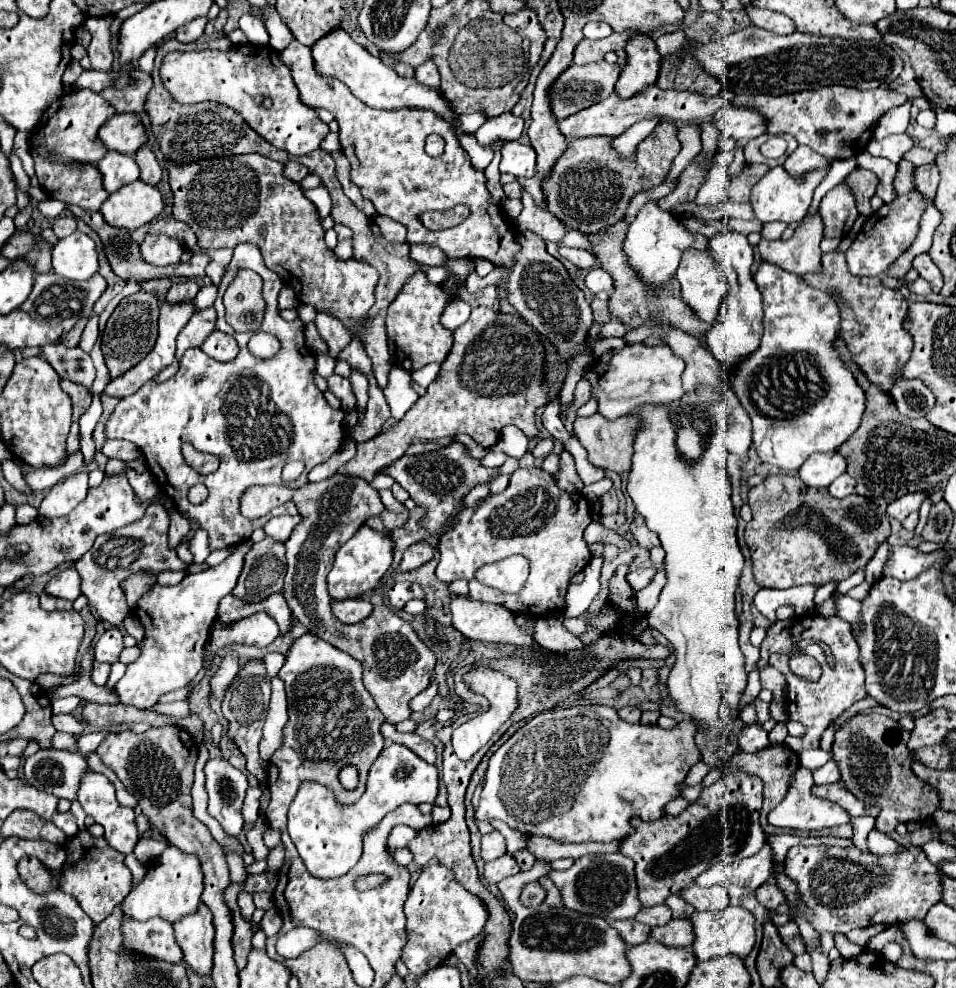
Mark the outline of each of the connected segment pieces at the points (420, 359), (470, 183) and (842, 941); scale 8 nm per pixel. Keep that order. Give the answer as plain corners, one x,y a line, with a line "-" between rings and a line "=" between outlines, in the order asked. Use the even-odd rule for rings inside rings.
421,271
407,281
407,287
403,287
389,305
387,313
387,337
393,365
403,367
405,371
417,371
429,363
441,363
447,357
453,345
453,331
441,325
441,313
455,299
459,297
451,299
443,287
431,285
=
289,43
289,47
281,51
281,59
293,73
301,103
313,109
327,109
335,115
339,123
341,149
351,163
351,181
361,189
365,199
371,199
379,215
391,217
407,227
409,243
437,245
451,259
481,257
493,265
511,265
515,251
519,251
519,245
511,239
511,225
505,221
501,207
497,211
497,205
487,203
489,193
485,187
485,175
483,171
473,169
469,155
459,145
447,119
427,109
385,111
365,105
351,95
343,83
317,75
311,63
311,49
301,43
-
431,133
437,133
447,141
445,153
437,159
429,157
423,149
425,137
-
459,203
469,207
469,217
457,227
427,231
421,225
419,215
423,211
441,211
=
844,934
835,935
835,947
846,959
857,956
864,949
861,946
850,942

